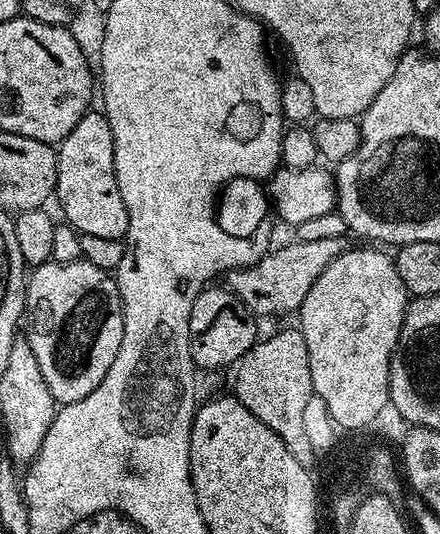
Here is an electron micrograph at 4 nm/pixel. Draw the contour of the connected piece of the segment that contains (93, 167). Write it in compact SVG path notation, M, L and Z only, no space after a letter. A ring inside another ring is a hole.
M88 111L57 146L57 183L55 197L63 208L66 224L81 235L123 241L129 227L125 199L117 187L113 131L99 111Z

